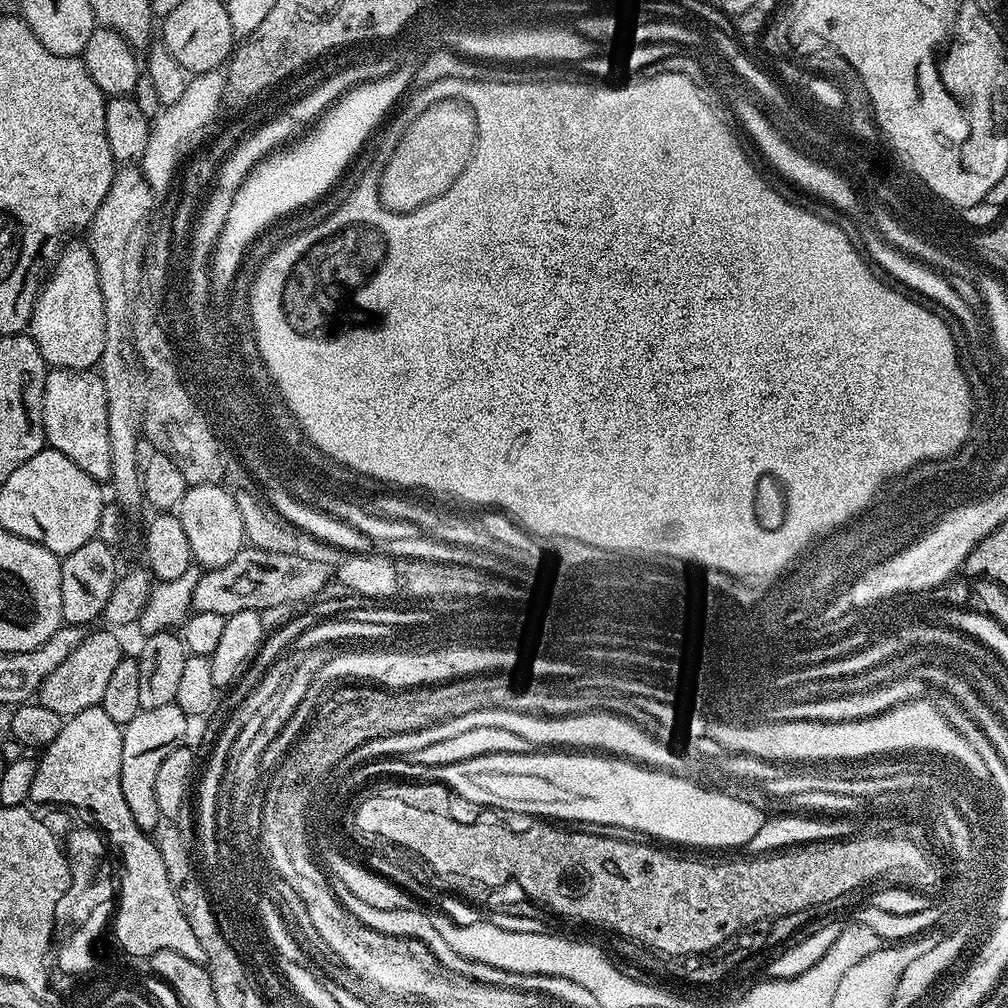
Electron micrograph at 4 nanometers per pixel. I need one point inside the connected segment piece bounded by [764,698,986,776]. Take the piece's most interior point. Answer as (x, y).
(917, 724)

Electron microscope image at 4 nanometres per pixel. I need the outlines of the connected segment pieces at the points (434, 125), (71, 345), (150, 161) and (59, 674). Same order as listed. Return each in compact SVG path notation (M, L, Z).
M440 104L440 108L432 108L432 112L408 132L408 140L400 144L400 152L396 152L396 160L392 160L392 168L386 171L388 176L384 176L384 200L392 204L392 212L413 212L454 186L462 170L472 161L468 140L476 140L472 137L475 117L468 116L464 108Z
M87 243L67 245L66 251L56 261L49 277L40 289L40 297L32 308L30 335L38 346L44 363L52 368L74 368L92 370L102 358L102 345L106 342L106 310L103 306L102 290L99 288L98 266Z
M221 71L201 72L193 75L178 102L167 105L151 123L150 139L140 163L140 169L152 191L161 194L169 188L172 178L177 177L180 165L183 165L192 153L204 146L211 137L209 131L219 112L227 91L227 77Z
M89 631L78 648L62 662L62 666L58 666L58 670L54 670L42 682L38 702L46 706L46 710L54 710L54 714L67 718L100 705L112 672L118 667L118 662L126 656L119 638L112 633L115 631L104 631L108 632Z

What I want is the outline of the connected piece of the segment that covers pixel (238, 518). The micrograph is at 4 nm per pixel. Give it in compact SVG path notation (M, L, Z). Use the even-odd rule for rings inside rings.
M193 484L182 498L178 515L182 530L190 542L193 561L201 569L226 566L234 554L245 547L242 513L238 511L235 495L223 484Z

